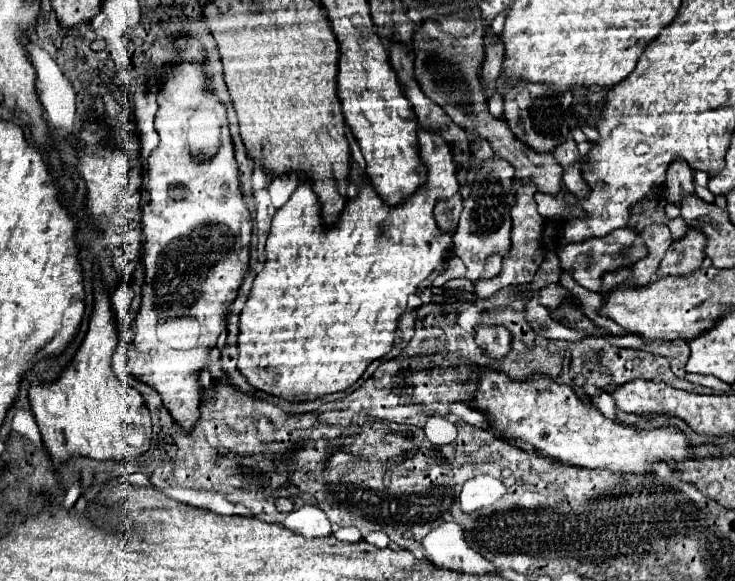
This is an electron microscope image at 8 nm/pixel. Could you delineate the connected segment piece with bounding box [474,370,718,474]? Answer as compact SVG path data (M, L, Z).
M480 370L476 408L502 432L512 434L516 442L528 442L536 452L570 462L582 468L608 468L612 472L652 472L654 462L666 460L676 466L696 456L706 458L718 448L712 444L690 448L686 434L676 428L638 430L608 420L594 406L578 400L574 390L566 384L558 384L548 376L534 376L526 382L510 380L506 374Z

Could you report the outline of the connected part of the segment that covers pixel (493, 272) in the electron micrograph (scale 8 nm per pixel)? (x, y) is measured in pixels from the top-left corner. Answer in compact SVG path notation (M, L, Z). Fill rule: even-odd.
M490 256L484 264L484 272L482 272L482 278L496 278L502 270L502 256Z

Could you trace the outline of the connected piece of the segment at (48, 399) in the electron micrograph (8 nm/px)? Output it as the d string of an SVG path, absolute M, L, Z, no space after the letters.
M102 282L96 284L94 298L94 312L88 336L80 346L80 356L74 356L54 384L32 384L30 388L32 414L54 468L70 458L136 460L148 452L152 442L152 422L144 398L136 390L124 386L112 372L118 330L112 322L112 304L102 290Z

